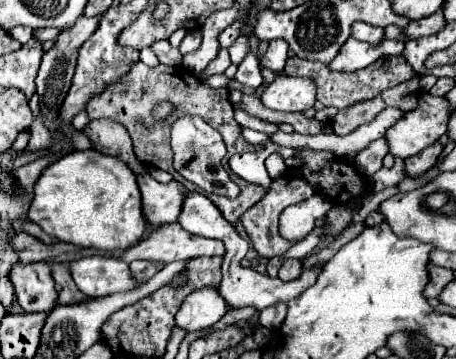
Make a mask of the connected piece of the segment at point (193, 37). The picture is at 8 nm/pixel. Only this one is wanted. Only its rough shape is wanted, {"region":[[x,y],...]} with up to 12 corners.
{"region":[[198,30],[188,32],[180,44],[182,54],[194,52],[202,44]]}

